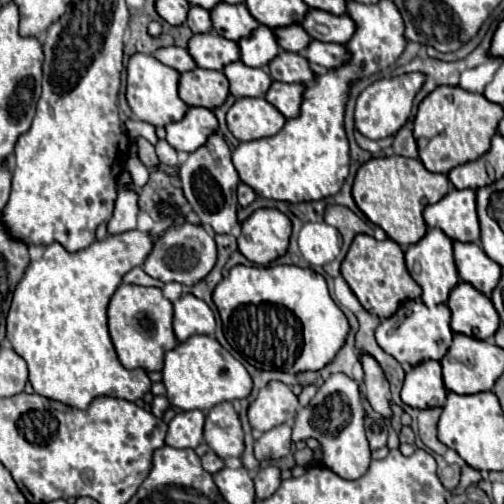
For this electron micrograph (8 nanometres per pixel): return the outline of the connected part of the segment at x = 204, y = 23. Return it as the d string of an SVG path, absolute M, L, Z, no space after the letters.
M192 7L188 13L188 27L192 29L192 33L210 33L212 27L212 17L210 11L202 9L202 7Z

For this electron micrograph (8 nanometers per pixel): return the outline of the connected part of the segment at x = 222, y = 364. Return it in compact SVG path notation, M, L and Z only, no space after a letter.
M192 335L184 343L178 343L164 357L164 387L170 405L190 411L190 409L210 409L216 403L248 397L252 391L252 379L244 365L236 361L214 337Z

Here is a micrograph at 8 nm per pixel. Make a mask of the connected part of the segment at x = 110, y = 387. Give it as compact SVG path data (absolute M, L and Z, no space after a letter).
M134 229L134 231L124 231L124 233L118 233L118 235L108 235L106 239L94 241L90 247L86 247L86 249L82 249L82 251L76 251L76 253L66 251L60 243L52 243L52 245L46 246L28 246L30 263L20 283L18 283L18 287L16 287L16 291L14 291L12 307L10 307L10 313L8 313L8 339L10 339L12 347L14 347L14 351L26 361L28 373L30 373L30 377L32 377L32 387L34 387L34 391L36 391L38 395L48 397L48 399L54 399L54 401L60 401L60 403L64 403L64 405L68 405L68 407L86 409L94 397L104 397L104 395L106 395L106 397L118 397L118 399L126 399L126 401L136 401L136 399L140 399L140 397L150 389L152 383L150 383L150 379L148 379L148 375L146 375L144 369L128 371L128 369L124 369L124 367L120 365L120 361L118 361L118 357L116 357L116 351L114 351L114 345L112 345L112 339L110 339L110 333L108 333L108 315L106 315L106 313L108 313L108 303L110 303L114 291L122 285L122 277L124 277L130 269L140 267L140 265L146 261L146 257L150 255L152 247L154 247L154 237L152 237L152 233L148 233L148 231L138 231L138 229Z

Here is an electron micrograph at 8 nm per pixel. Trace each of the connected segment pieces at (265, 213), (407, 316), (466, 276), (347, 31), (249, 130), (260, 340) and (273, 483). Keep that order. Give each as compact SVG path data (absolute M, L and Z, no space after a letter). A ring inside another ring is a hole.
M258 209L242 223L238 249L248 261L270 265L288 251L290 233L292 223L284 213L278 209Z
M414 299L414 301L402 303L402 307L398 309L398 313L394 317L384 319L378 325L376 341L398 363L416 367L416 365L420 365L424 361L430 361L430 359L440 361L448 353L450 343L454 339L454 333L450 329L450 309L446 305L436 305L434 309L430 309L420 299ZM394 317L404 317L400 321L398 329L394 329Z
M454 243L454 259L456 259L456 269L462 281L470 283L476 287L480 293L490 297L494 287L500 281L502 269L498 263L494 263L484 249L474 243L474 245L458 245Z
M310 9L302 27L312 39L326 43L348 43L356 33L356 23L350 15L332 15L320 9Z
M242 97L230 107L226 121L238 141L254 141L276 135L286 117L264 97Z
M274 265L274 267L232 267L230 275L222 279L214 289L214 303L218 307L224 337L230 343L230 353L234 343L240 343L244 351L250 351L250 357L266 365L266 371L278 369L290 375L304 373L304 371L320 371L328 363L332 363L338 351L344 347L350 323L340 307L332 301L328 285L322 275L314 273L312 269L302 269L296 265Z
M264 467L254 475L256 499L268 499L280 485L280 471L276 467Z

